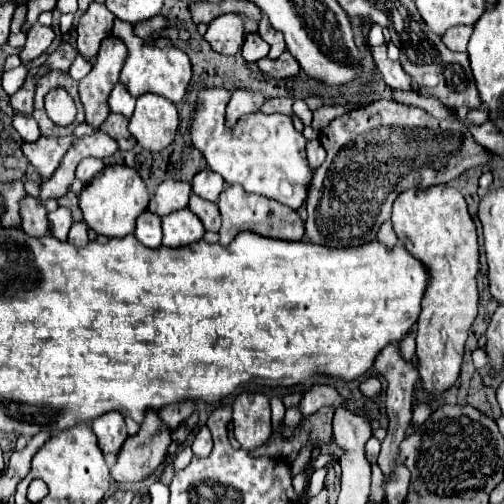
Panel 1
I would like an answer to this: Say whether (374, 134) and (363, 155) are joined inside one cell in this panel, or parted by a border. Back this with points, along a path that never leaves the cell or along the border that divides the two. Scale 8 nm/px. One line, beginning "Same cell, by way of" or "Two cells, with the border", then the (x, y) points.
Same cell, by way of (359, 147)

